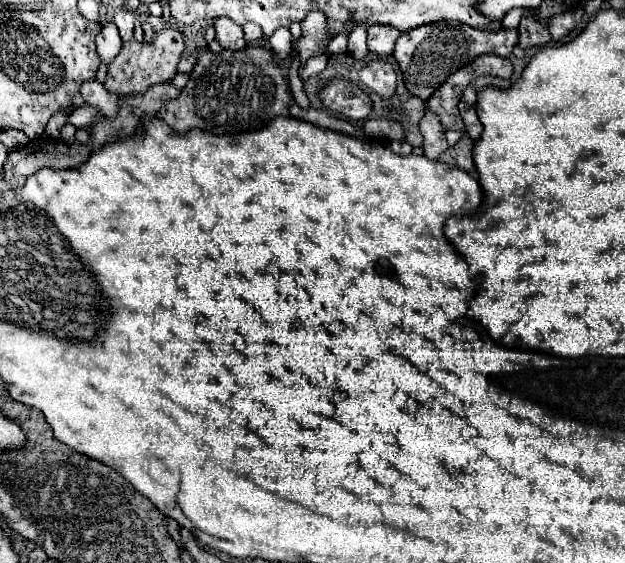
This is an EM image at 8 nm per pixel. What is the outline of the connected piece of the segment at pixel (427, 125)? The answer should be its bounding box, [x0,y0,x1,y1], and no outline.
[419,111,449,161]

